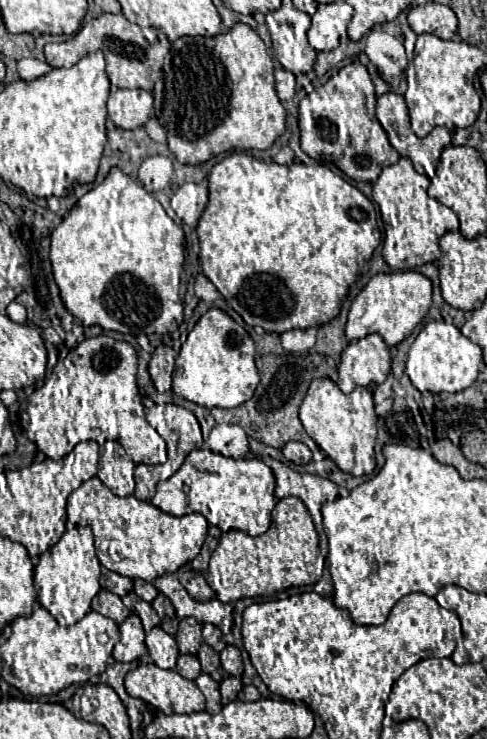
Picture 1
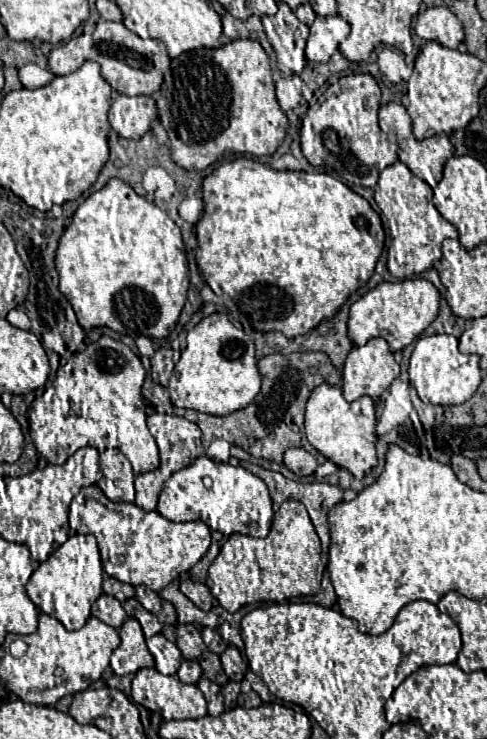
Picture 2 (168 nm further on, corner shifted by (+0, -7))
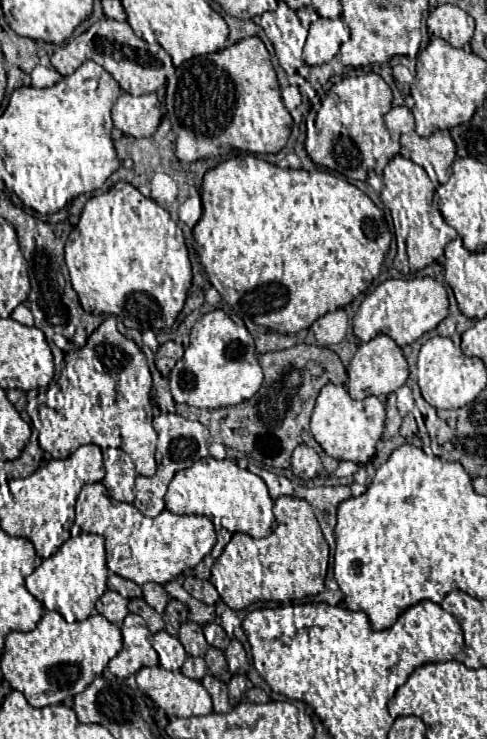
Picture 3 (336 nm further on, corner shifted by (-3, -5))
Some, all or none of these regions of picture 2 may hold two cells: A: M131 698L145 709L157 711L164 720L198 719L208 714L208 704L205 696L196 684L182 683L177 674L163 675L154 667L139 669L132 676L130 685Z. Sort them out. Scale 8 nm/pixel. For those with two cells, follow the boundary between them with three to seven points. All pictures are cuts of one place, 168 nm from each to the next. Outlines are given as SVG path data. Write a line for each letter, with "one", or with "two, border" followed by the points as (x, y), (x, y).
A: one

